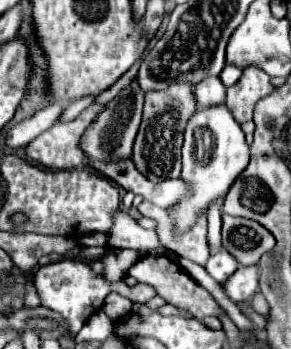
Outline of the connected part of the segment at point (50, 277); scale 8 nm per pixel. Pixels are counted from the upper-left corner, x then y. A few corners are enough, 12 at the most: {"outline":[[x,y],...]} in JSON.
{"outline":[[85,263],[39,267],[35,287],[45,307],[73,333],[112,291],[132,302],[156,296],[151,285],[109,283]]}

